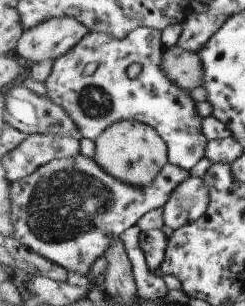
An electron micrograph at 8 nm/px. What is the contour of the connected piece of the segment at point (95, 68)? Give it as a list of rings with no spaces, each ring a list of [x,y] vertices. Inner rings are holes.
[[[148,26],[134,29],[125,39],[117,39],[108,33],[92,31],[82,39],[81,44],[66,52],[58,60],[54,61],[51,73],[45,81],[48,93],[46,96],[58,106],[66,109],[66,113],[74,119],[74,123],[81,130],[80,135],[95,141],[110,125],[116,121],[134,119],[153,126],[158,134],[165,139],[169,147],[169,164],[181,166],[187,171],[192,171],[200,159],[206,156],[206,145],[209,139],[202,131],[204,120],[196,111],[196,101],[192,95],[170,81],[166,71],[162,69],[162,57],[165,57],[165,47],[162,43],[162,33]],[[132,63],[140,63],[141,73],[134,79],[128,77],[128,67]]]

